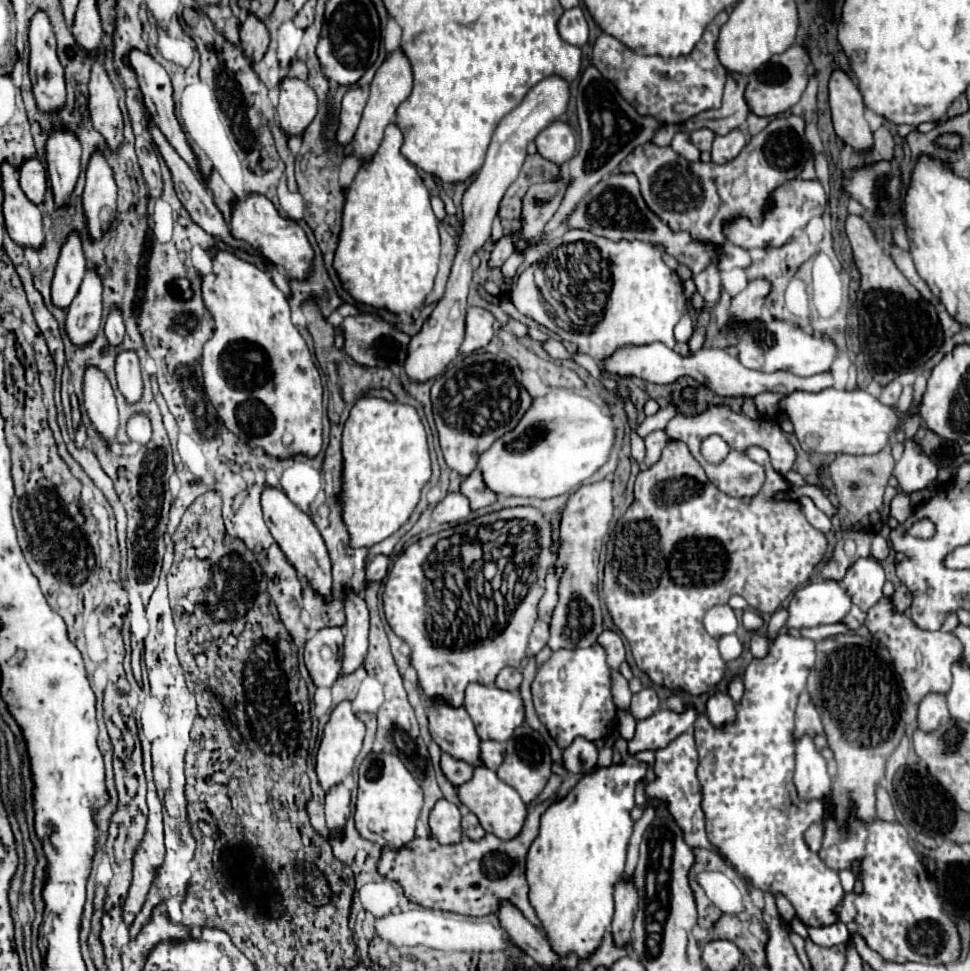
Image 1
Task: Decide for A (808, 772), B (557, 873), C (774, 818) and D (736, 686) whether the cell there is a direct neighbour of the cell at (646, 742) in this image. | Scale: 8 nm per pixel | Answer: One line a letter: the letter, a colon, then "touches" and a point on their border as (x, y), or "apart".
A: apart
B: touches (627, 749)
C: touches (694, 722)
D: apart

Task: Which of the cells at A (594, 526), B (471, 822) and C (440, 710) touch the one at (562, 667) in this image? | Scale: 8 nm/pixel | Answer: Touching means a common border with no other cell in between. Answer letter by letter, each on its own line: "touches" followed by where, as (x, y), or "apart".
A: touches (575, 647)
B: apart
C: apart

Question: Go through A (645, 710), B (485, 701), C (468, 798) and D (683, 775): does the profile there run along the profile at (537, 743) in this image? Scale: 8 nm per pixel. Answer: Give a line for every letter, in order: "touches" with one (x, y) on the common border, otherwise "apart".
A: apart
B: touches (514, 732)
C: touches (512, 787)
D: apart

